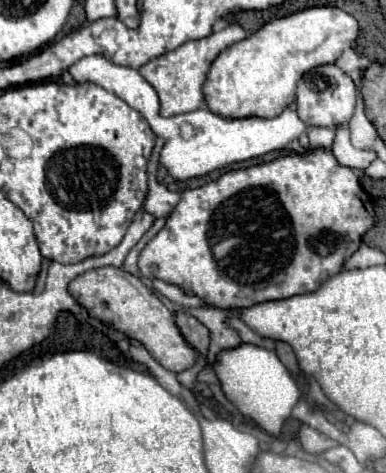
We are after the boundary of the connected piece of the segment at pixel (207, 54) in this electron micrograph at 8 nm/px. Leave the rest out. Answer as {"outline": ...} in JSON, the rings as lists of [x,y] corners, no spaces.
{"outline":[[[228,24],[226,28],[212,32],[206,38],[200,40],[190,40],[184,42],[182,46],[178,46],[176,50],[162,54],[154,60],[150,60],[148,64],[144,64],[140,68],[140,74],[156,88],[158,98],[160,98],[160,114],[162,116],[174,116],[174,114],[184,114],[184,112],[192,112],[204,106],[204,80],[206,74],[210,70],[210,64],[214,62],[214,58],[228,46],[240,42],[246,38],[246,32],[240,24]]]}

